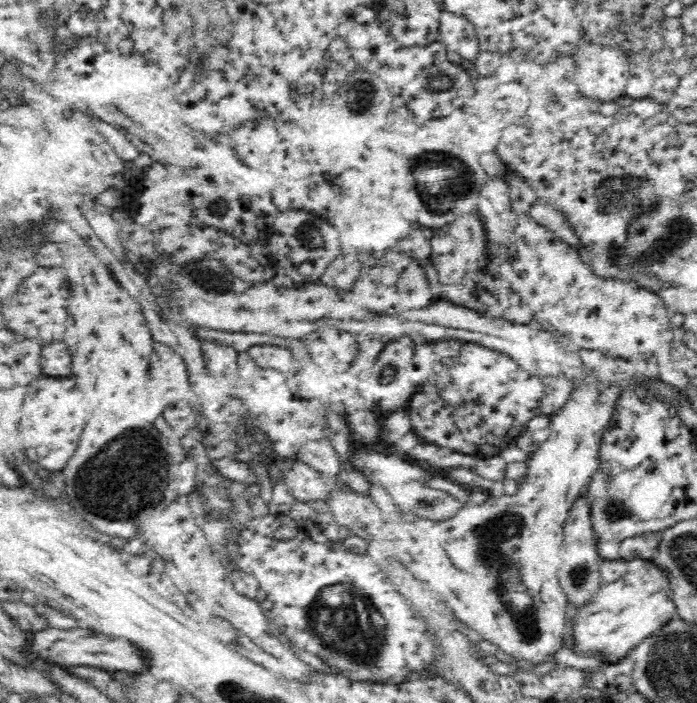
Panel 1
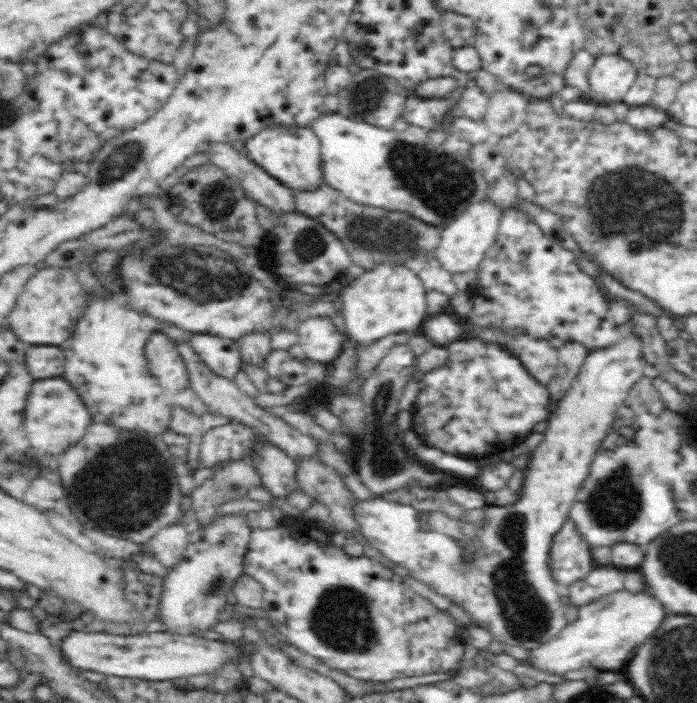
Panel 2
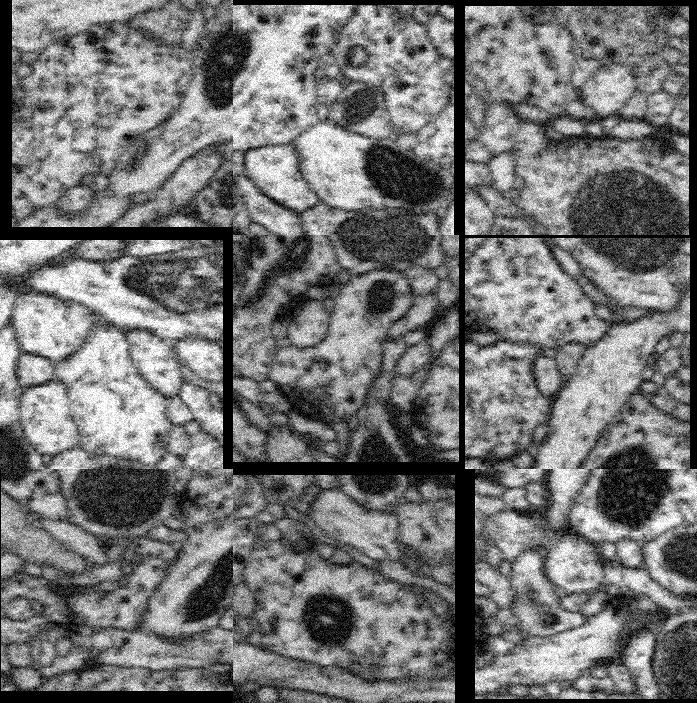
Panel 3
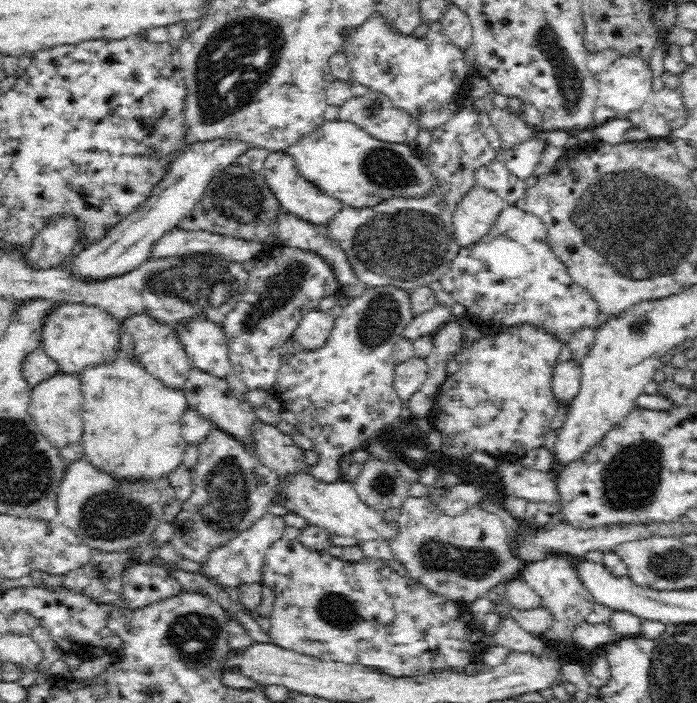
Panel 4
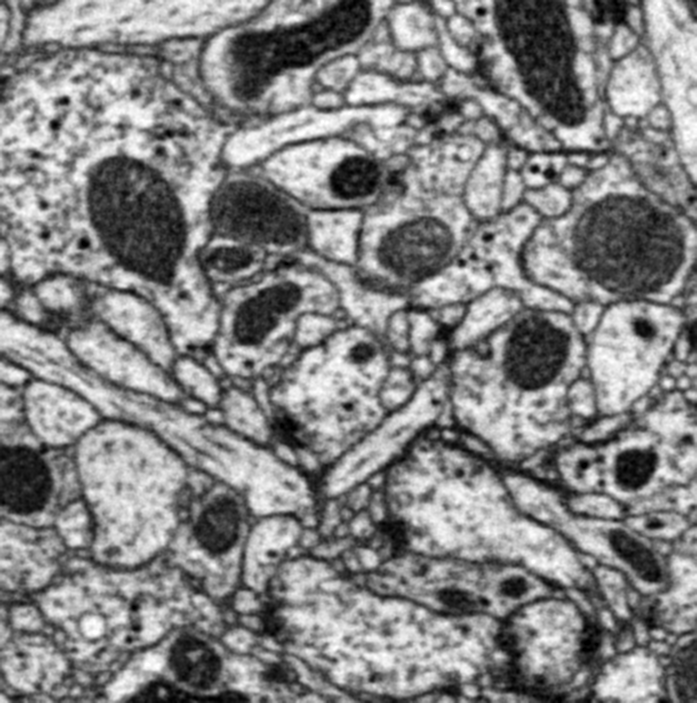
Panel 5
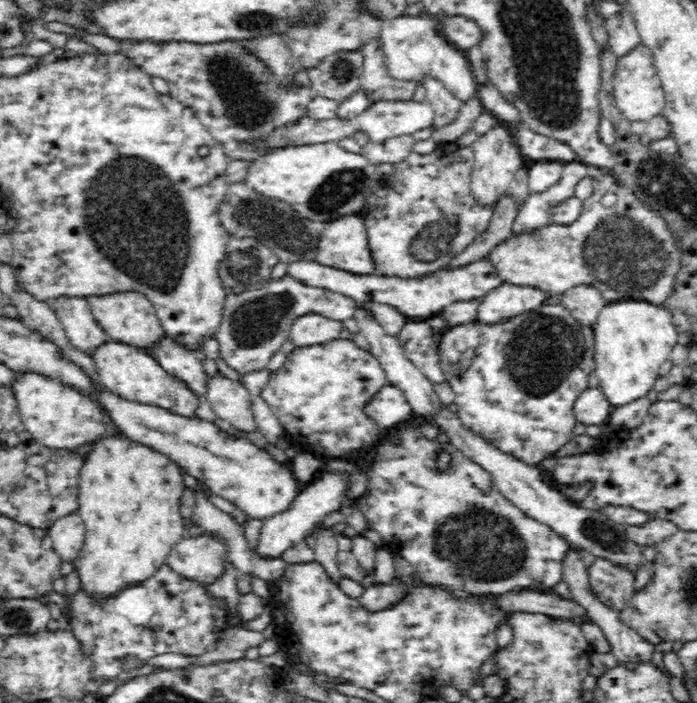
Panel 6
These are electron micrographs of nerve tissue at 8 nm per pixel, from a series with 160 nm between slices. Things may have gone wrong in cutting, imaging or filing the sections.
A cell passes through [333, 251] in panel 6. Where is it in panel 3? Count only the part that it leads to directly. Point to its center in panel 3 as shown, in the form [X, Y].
[275, 169]

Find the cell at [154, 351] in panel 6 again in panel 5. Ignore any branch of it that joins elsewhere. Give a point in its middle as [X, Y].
[194, 379]

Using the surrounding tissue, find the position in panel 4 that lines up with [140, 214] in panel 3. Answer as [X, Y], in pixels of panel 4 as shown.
[128, 222]

